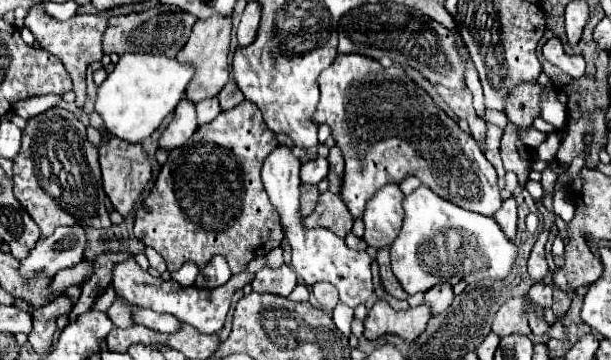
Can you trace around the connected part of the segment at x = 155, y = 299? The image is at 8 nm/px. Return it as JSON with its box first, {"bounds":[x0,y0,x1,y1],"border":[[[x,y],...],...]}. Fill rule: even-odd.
{"bounds":[113,260,255,334],"border":[[[125,260],[125,262],[117,264],[115,270],[113,270],[113,288],[121,298],[125,298],[127,302],[131,302],[139,308],[151,308],[155,312],[169,312],[169,314],[177,316],[179,320],[191,324],[193,328],[197,328],[203,334],[215,334],[225,324],[225,316],[229,312],[229,304],[231,304],[233,294],[239,288],[243,288],[245,284],[253,282],[253,278],[255,278],[255,274],[241,272],[241,274],[231,276],[229,282],[225,282],[223,286],[219,286],[215,290],[195,288],[195,286],[185,288],[185,286],[179,286],[177,282],[173,282],[173,280],[165,282],[161,278],[149,276],[149,272],[141,270],[135,260]]]}

